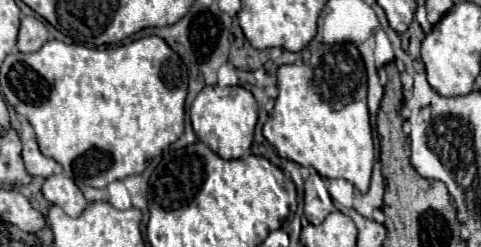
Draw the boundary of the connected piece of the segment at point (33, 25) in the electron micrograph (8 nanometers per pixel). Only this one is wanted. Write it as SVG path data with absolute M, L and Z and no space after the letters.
M24 16L18 32L18 50L20 52L36 52L48 40L48 30L42 20L34 16Z

